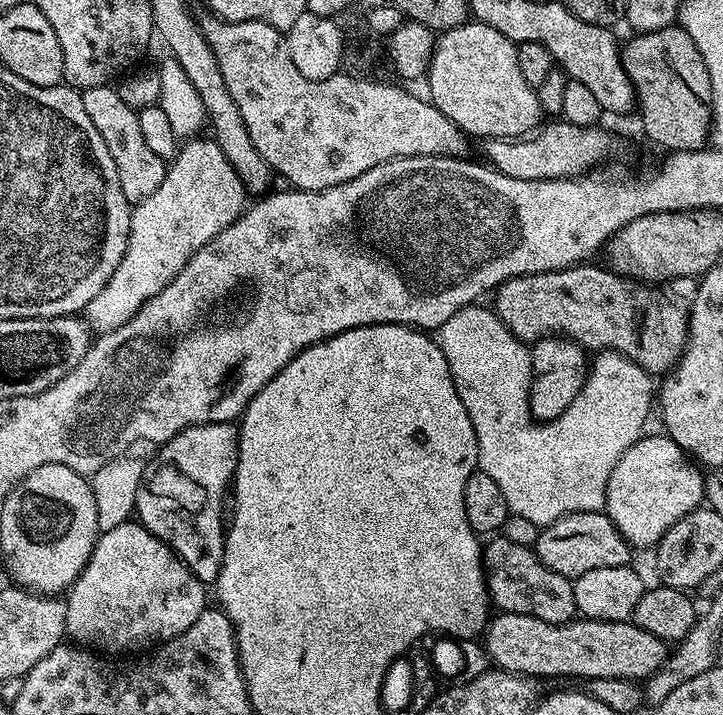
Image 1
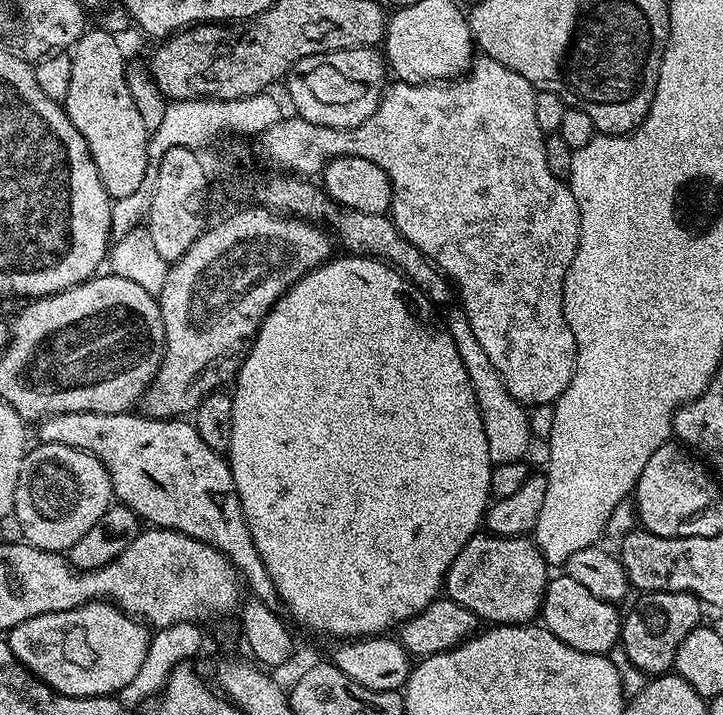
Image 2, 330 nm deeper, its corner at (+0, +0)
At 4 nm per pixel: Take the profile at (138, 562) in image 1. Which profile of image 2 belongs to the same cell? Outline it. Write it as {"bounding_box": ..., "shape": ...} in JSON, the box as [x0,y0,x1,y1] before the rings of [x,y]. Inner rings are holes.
{"bounding_box":[6,600,150,696],"shape":[[[94,600],[74,610],[38,614],[38,618],[30,618],[11,629],[6,639],[20,663],[53,692],[62,696],[112,696],[123,693],[126,685],[134,682],[134,674],[138,674],[142,662],[146,662],[150,632],[137,617],[128,615],[115,604]]]}

